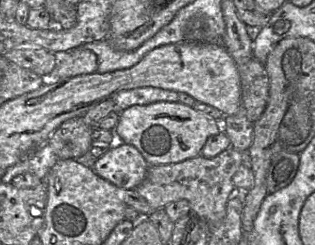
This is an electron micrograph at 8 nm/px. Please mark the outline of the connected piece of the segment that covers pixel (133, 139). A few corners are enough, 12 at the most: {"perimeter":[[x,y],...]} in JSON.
{"perimeter":[[179,101],[133,105],[115,132],[150,166],[196,157],[220,132]]}

